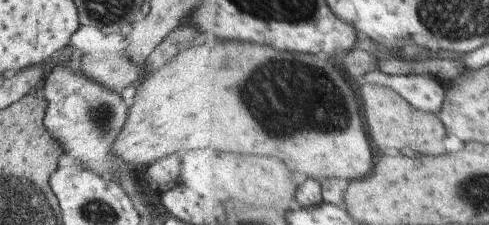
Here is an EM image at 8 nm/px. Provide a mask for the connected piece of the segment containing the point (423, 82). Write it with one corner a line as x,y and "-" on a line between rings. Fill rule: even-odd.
375,71
369,74
373,74
373,82
393,88
415,108
423,112
435,112
435,114
442,111
443,102
447,97
447,83
439,82
437,78
427,78
417,74
389,75

